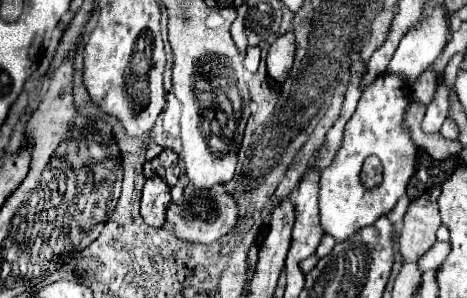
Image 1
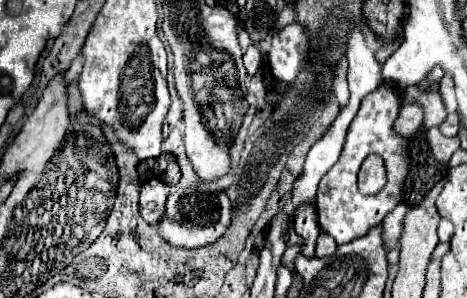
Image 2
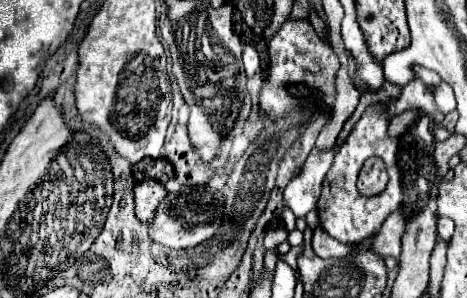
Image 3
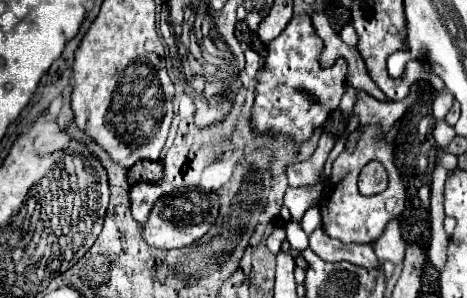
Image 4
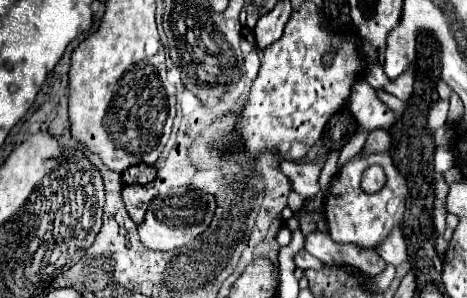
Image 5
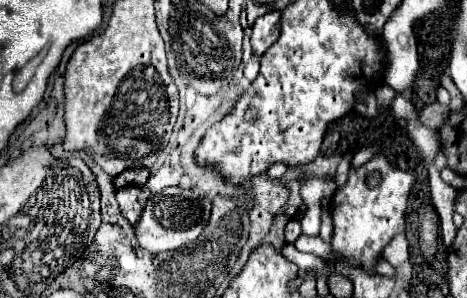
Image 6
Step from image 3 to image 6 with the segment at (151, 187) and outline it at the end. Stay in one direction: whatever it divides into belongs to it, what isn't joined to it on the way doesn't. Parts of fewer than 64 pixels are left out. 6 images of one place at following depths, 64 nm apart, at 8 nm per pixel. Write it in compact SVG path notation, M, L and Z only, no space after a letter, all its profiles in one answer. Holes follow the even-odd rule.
M126 186L126 188L120 188L116 192L116 200L120 204L120 210L124 212L124 216L136 224L144 212L144 204L146 200L150 198L150 190L146 186Z

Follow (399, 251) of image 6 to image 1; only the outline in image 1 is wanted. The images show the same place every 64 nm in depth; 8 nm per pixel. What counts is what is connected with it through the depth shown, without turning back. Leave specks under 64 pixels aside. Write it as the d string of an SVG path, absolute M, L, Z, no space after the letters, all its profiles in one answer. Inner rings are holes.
M402 196L402 198L396 202L396 206L392 208L392 212L388 212L388 220L392 220L392 224L400 226L400 224L402 224L402 218L404 218L404 214L406 214L408 204L410 204L410 198L408 198L408 196Z

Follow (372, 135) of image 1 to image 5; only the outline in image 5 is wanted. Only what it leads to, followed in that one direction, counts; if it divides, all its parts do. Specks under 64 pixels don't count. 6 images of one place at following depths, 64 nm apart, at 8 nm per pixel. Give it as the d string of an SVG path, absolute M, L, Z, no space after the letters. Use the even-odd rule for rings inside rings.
M388 152L356 154L344 166L340 166L340 170L336 172L336 176L332 178L332 184L328 188L328 200L324 200L326 224L328 224L328 232L330 232L332 240L338 244L352 242L352 244L358 244L364 248L376 248L390 234L390 230L402 222L406 196L408 196L406 178L396 170ZM372 164L380 164L384 168L386 186L376 194L364 194L360 188L360 176Z

